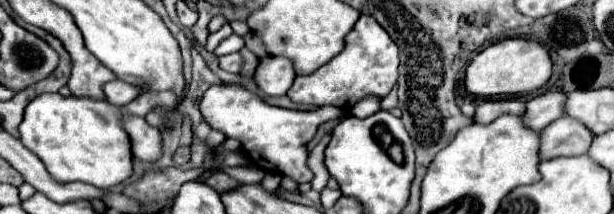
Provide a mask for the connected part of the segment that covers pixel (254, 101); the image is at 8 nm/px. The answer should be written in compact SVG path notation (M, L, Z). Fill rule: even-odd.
M232 83L212 85L200 101L200 111L202 111L204 121L212 129L240 141L252 165L264 171L282 173L290 177L292 181L296 181L298 185L312 181L312 171L306 165L308 161L306 145L316 135L318 125L330 119L340 119L344 115L342 109L332 109L332 107L318 107L312 111L294 111L294 109L274 107L274 105L264 103L256 93L250 93L242 85L232 85Z

